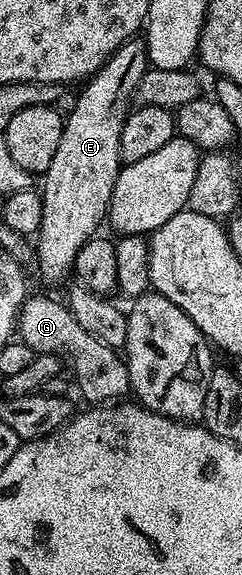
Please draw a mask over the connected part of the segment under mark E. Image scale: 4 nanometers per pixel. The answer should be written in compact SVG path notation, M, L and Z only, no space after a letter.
M141 38L129 40L105 63L101 69L84 81L81 93L73 104L69 116L64 117L65 129L59 138L59 147L55 149L55 158L51 158L51 166L43 173L45 188L40 189L43 202L43 222L35 237L37 249L37 268L49 280L61 280L73 272L75 254L92 236L98 235L97 228L106 219L109 203L115 190L117 175L123 167L119 154L119 134L123 134L123 122L131 111L131 101L135 86L139 86L139 78L143 78L147 67L145 41Z

